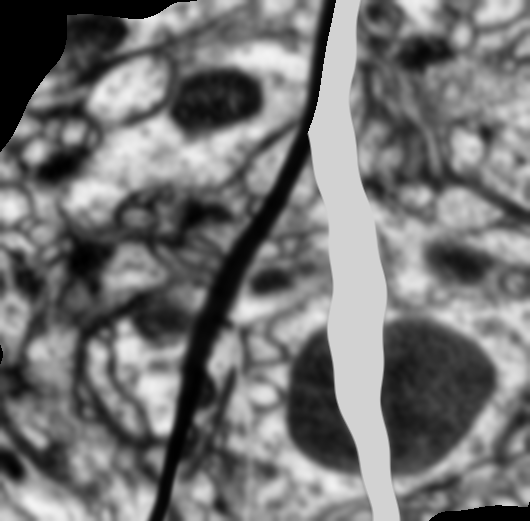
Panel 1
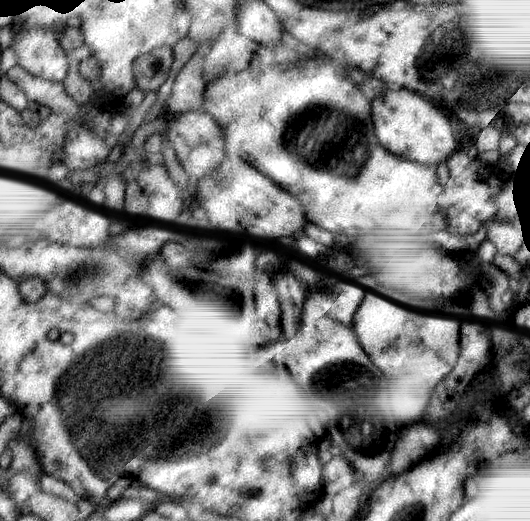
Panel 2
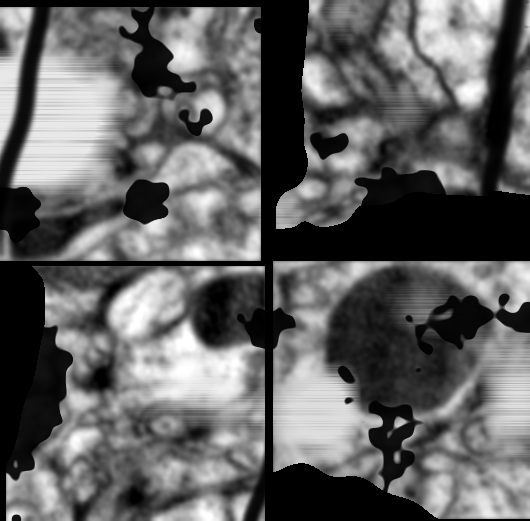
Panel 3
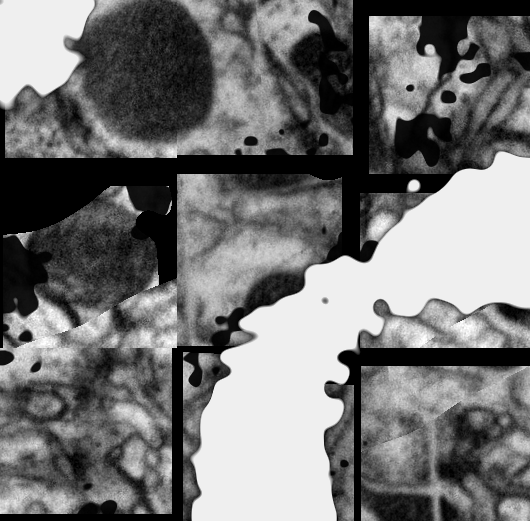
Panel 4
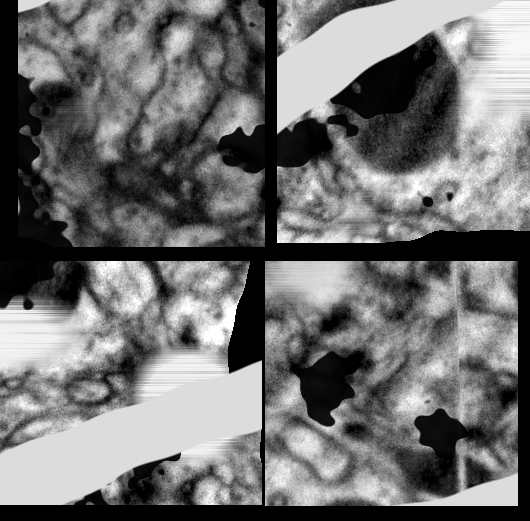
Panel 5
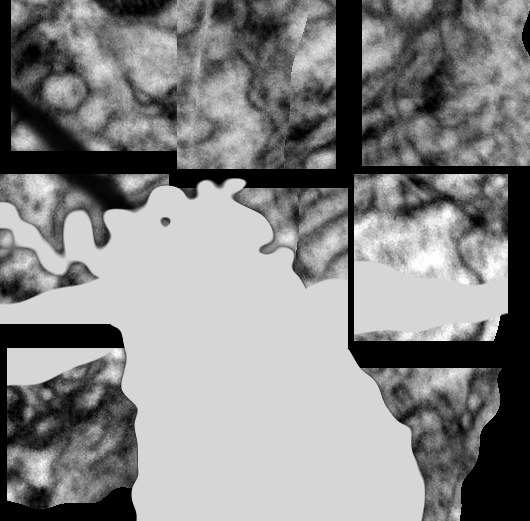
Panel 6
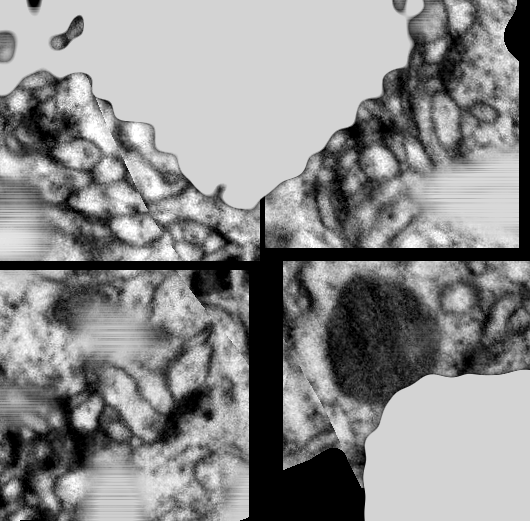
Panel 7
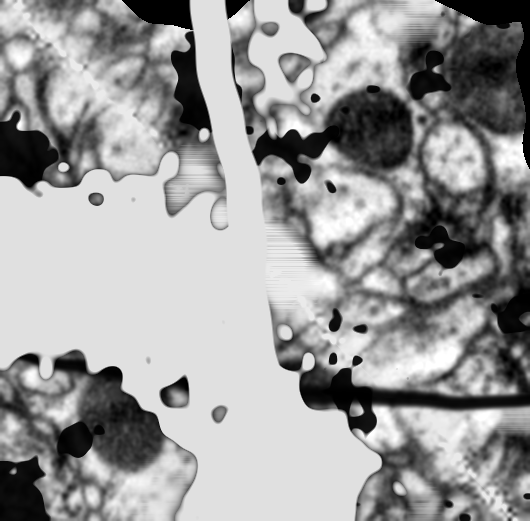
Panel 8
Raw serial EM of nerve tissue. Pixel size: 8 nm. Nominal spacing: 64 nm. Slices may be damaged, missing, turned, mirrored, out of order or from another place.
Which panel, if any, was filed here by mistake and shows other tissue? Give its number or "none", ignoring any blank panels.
none

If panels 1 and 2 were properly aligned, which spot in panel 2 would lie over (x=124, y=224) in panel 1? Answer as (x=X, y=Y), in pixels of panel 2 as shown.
(x=440, y=230)

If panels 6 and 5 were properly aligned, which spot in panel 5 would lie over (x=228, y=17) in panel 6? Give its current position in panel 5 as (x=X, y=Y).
(x=433, y=274)

